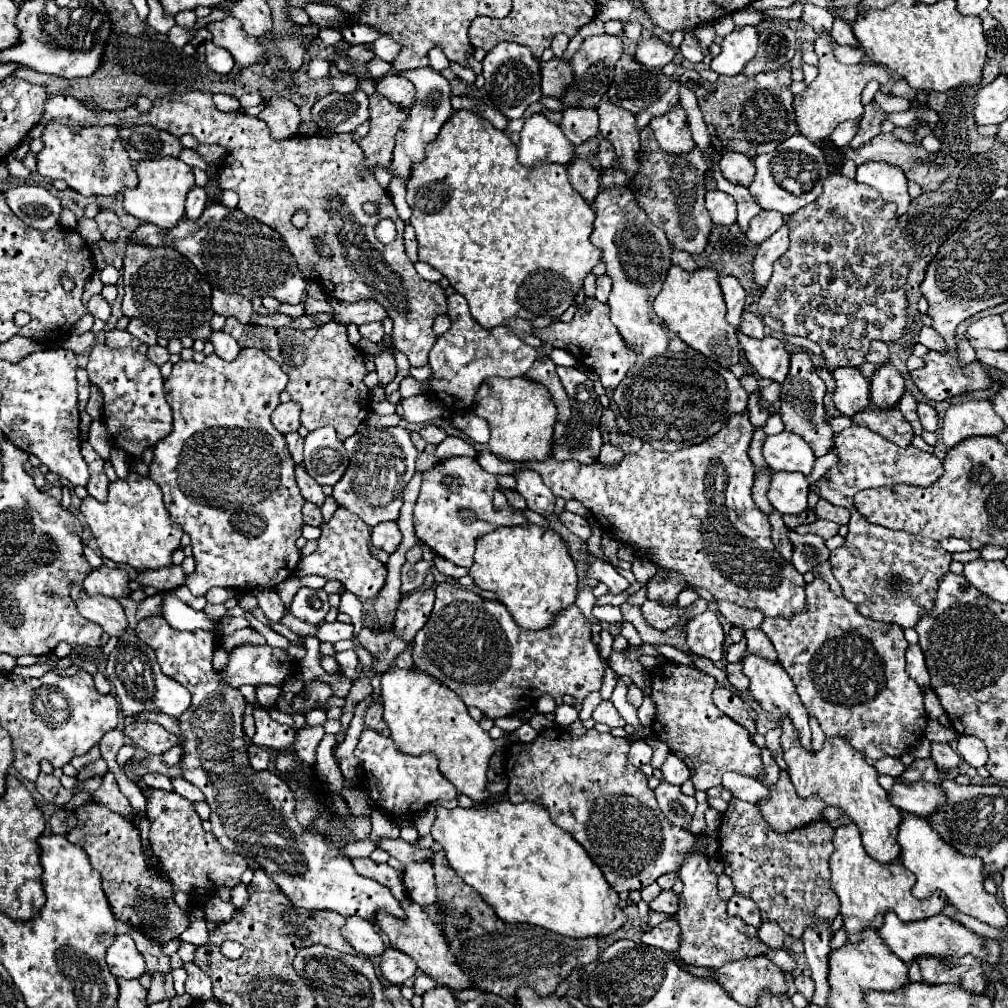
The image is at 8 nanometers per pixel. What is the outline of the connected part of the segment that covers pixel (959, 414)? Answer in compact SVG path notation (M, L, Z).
M970 399L954 403L946 409L942 439L950 449L972 435L998 435L1004 431L1004 421L992 411L992 403Z

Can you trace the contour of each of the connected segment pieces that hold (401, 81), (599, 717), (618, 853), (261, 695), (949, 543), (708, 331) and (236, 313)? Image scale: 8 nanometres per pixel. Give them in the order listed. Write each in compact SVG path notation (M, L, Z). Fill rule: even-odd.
M386 75L384 79L380 79L376 89L388 99L394 99L394 103L398 103L400 107L412 107L412 103L416 101L416 87L402 75Z
M602 701L594 713L592 713L592 719L596 723L606 723L608 727L624 727L626 721L620 717L620 713L616 711L616 707L612 705L612 701Z
M552 727L552 729L544 729L542 733L538 733L538 737L532 741L532 743L512 743L508 747L508 753L506 753L506 775L508 775L508 797L512 803L522 803L522 801L534 801L534 803L540 803L544 805L548 811L550 811L550 817L552 821L564 829L566 833L570 833L586 851L588 855L592 857L592 861L602 869L606 881L618 891L632 891L632 889L642 889L650 883L654 883L660 875L664 873L672 873L672 871L678 871L686 859L686 855L690 851L698 853L698 851L704 851L704 855L712 857L718 853L718 841L712 837L712 835L694 835L686 829L680 829L680 827L672 827L672 823L668 823L668 819L664 819L664 815L660 815L660 809L658 809L658 803L656 803L656 797L654 797L654 791L648 787L648 777L638 769L638 767L632 767L628 763L628 751L630 751L630 741L628 739L618 739L610 733L598 733L596 729L588 729L582 737L572 737L566 729L560 729L560 727Z
M260 685L256 689L256 697L262 707L274 707L280 695L282 695L282 689L276 685Z
M946 537L946 539L940 541L940 545L946 551L950 551L950 553L954 553L954 551L968 551L970 549L970 545L966 543L966 539L956 539L956 537Z
M678 265L668 269L662 291L654 299L654 311L664 321L664 325L676 333L692 349L712 357L722 367L732 367L740 361L740 343L736 329L726 323L726 303L720 291L718 273L712 267L698 267L696 271L686 271Z
M214 289L212 291L212 311L218 315L224 315L224 317L232 315L232 317L240 319L242 323L248 323L250 315L252 315L252 303L246 297L228 295L220 289Z

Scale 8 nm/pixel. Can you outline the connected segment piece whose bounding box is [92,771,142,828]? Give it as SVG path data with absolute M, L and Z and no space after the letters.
M108 771L108 773L104 775L104 781L102 781L100 789L94 791L92 795L98 797L98 799L94 799L94 801L106 805L108 809L112 809L112 811L118 813L118 815L124 815L126 819L132 819L132 823L136 823L138 828L138 823L140 823L142 819L130 811L132 805L128 803L128 799L126 799L126 797L122 795L122 791L118 789L118 783L116 783L116 777L114 777L112 771Z

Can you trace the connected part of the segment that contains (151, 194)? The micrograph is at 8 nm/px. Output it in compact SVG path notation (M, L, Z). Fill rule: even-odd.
M162 157L154 161L142 161L136 165L138 185L124 189L124 209L138 217L142 223L154 223L162 229L172 229L184 215L186 193L194 185L192 167L174 157Z

